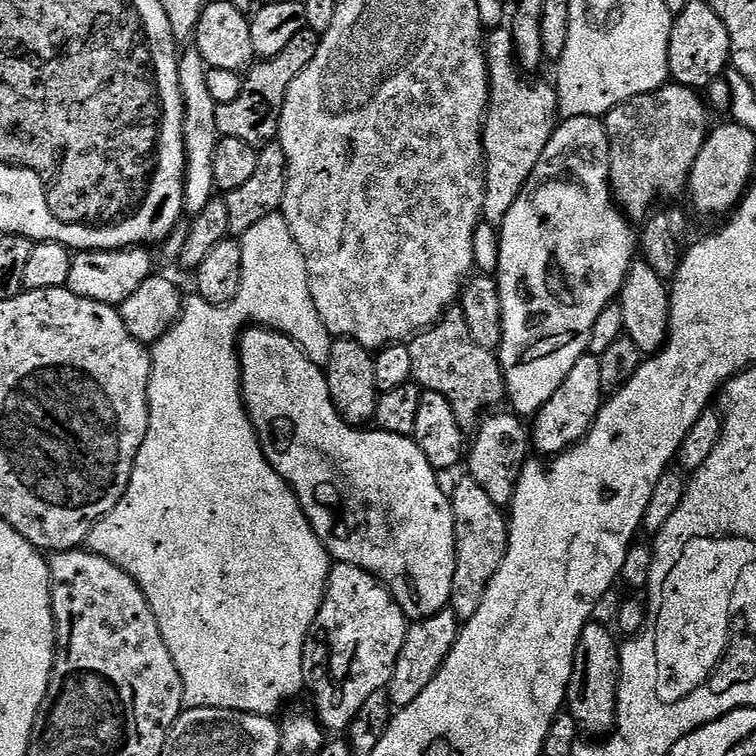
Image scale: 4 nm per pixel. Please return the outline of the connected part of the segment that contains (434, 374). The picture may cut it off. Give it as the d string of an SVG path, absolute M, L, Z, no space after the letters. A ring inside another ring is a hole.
M459 306L449 308L446 315L437 320L432 327L411 337L408 349L410 359L414 362L412 380L425 392L442 394L442 398L446 398L450 406L454 406L454 418L458 418L458 426L462 426L465 430L475 429L486 414L499 409L505 403L508 387L504 385L504 372L500 369L497 353L474 342L474 334L470 334L470 326L466 326Z

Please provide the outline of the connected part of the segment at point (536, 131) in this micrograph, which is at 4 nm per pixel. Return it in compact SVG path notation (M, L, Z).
M507 27L491 29L484 45L489 97L484 119L485 190L482 218L498 230L556 131L560 118L559 100L553 85L524 80L528 78L523 76L516 61L513 36Z

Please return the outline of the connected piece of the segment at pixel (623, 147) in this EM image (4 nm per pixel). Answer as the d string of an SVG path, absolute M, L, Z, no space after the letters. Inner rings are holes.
M669 82L663 84L657 92L642 94L622 102L608 115L603 117L604 128L608 132L610 150L610 183L612 194L620 209L629 221L643 222L648 219L656 204L656 192L660 196L676 196L688 186L688 175L708 137L710 123L708 112L700 101L701 93L685 84Z

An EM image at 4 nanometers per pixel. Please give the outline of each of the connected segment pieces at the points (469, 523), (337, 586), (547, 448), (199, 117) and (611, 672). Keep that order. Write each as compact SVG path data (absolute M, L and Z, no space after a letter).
M471 478L457 479L456 489L450 494L453 506L454 526L456 527L456 565L454 566L453 590L450 603L451 611L455 612L457 620L466 622L470 618L474 618L474 614L478 614L478 606L482 606L482 598L486 598L486 590L490 586L492 579L498 574L498 570L504 564L504 559L508 553L508 525L505 513L497 504L490 499L490 494L486 494L486 490L482 490L482 486L478 486L478 482L474 482Z
M333 563L324 601L308 631L316 665L304 665L304 683L316 699L314 712L325 729L333 728L336 734L348 730L366 698L387 689L409 627L409 618L378 577L358 566Z
M586 354L574 362L574 370L566 374L566 382L558 386L554 398L538 410L530 424L530 444L537 453L551 458L568 451L573 444L580 443L592 430L596 415L600 413L606 393L602 386L600 357Z
M195 46L179 57L178 82L184 99L184 206L189 213L197 214L208 202L214 199L214 150L220 139L216 125L217 105L210 90L206 87L206 74L209 66Z
M589 622L579 636L565 700L566 710L574 718L577 729L594 740L607 737L615 728L621 676L619 641L606 627L596 623Z

